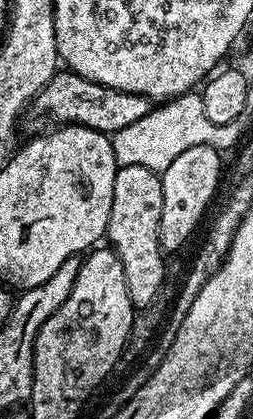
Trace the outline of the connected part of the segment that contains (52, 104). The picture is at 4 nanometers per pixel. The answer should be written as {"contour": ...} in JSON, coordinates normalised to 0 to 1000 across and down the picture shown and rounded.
{"contour":[[[233,169],[134,229],[134,239],[111,253],[111,279],[123,279],[150,298],[174,296],[178,289],[213,289],[198,294],[217,301],[328,298],[352,308],[447,322],[490,303],[518,301],[545,284],[569,282],[597,258],[601,243],[585,232],[411,208],[395,198],[332,189],[312,174]]]}

